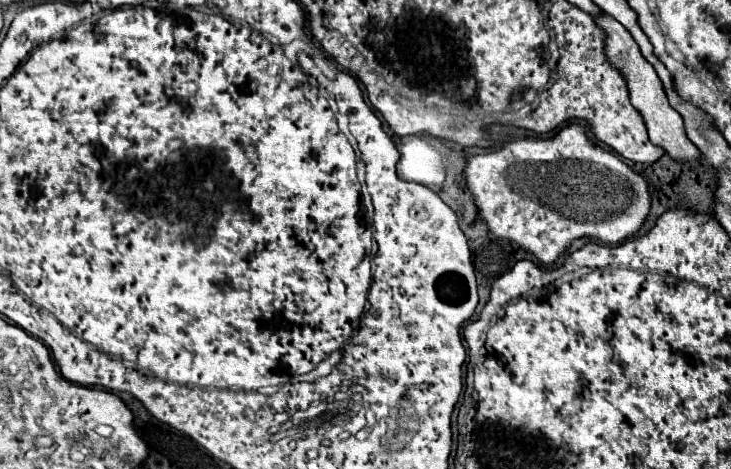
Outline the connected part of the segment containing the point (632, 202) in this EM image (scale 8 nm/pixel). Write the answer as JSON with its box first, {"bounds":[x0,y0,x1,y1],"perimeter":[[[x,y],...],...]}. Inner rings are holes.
{"bounds":[467,123,649,265],"perimeter":[[[581,123],[569,125],[553,139],[523,137],[493,153],[467,159],[467,185],[489,231],[521,245],[547,265],[577,237],[597,237],[607,243],[631,237],[649,213],[645,179],[613,153],[585,143],[581,131],[585,133]]]}

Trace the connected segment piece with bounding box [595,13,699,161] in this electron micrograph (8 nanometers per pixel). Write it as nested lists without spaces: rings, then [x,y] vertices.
[[[603,13],[599,17],[595,17],[595,23],[599,27],[605,29],[607,33],[607,41],[605,41],[605,49],[607,49],[607,57],[611,59],[611,63],[625,75],[627,79],[627,87],[629,87],[629,95],[631,95],[631,105],[641,113],[641,117],[647,123],[649,129],[649,139],[653,145],[663,147],[673,159],[683,159],[683,161],[695,161],[697,159],[697,147],[693,147],[693,143],[689,143],[685,129],[683,129],[683,119],[681,115],[677,115],[677,111],[671,109],[667,95],[663,91],[661,79],[657,77],[655,69],[643,59],[637,43],[633,41],[633,37],[629,35],[629,31],[625,27],[621,27],[621,23],[617,23],[611,15]]]

